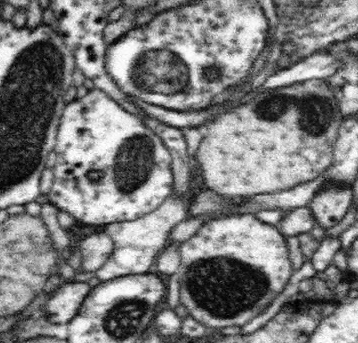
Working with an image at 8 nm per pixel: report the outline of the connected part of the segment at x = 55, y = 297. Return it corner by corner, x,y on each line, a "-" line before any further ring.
64,282
48,299
46,309
49,310
50,321
68,323
74,317
84,297
91,290
88,282

